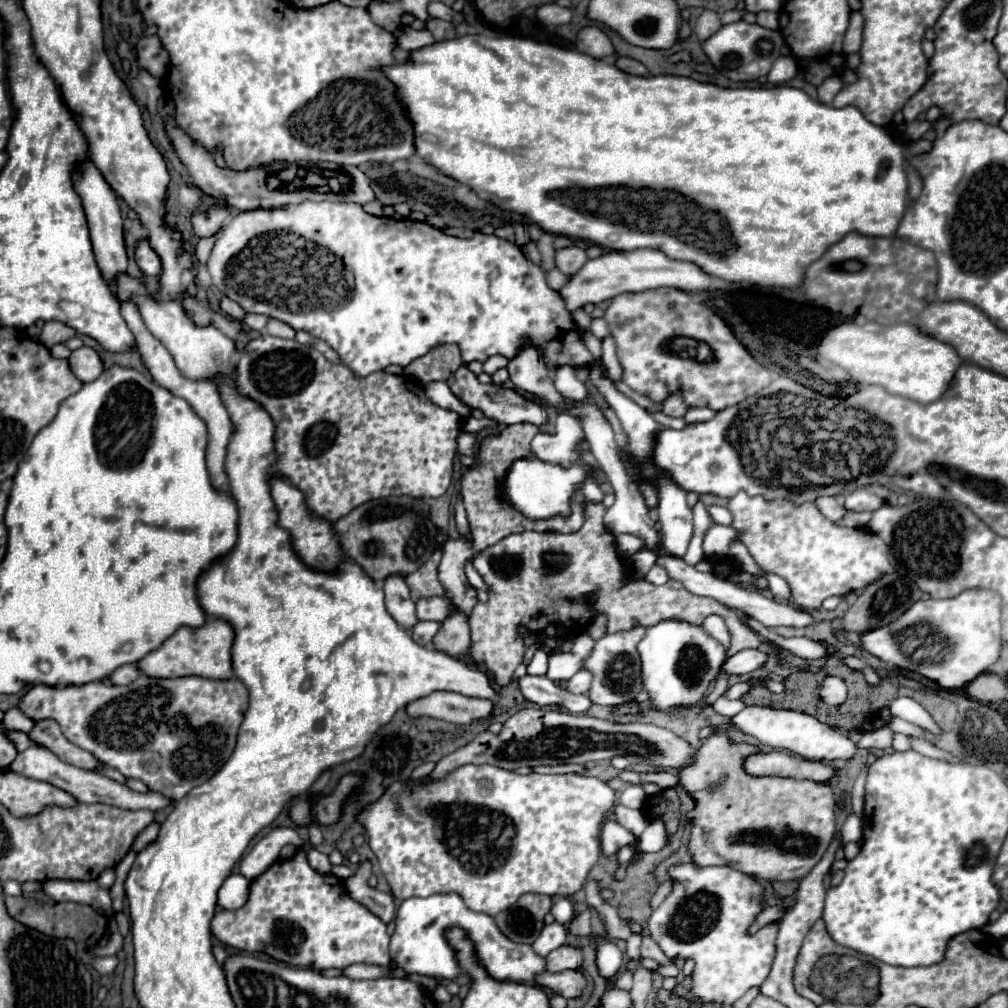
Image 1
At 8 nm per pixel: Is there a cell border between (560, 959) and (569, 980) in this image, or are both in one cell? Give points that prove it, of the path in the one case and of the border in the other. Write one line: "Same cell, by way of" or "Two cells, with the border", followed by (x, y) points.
Two cells, with the border (545, 970), (551, 972), (558, 972), (580, 968)

